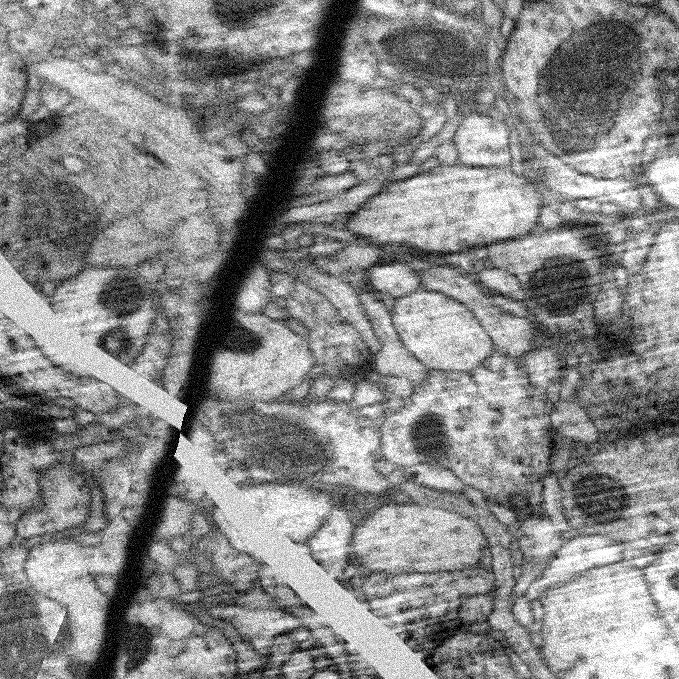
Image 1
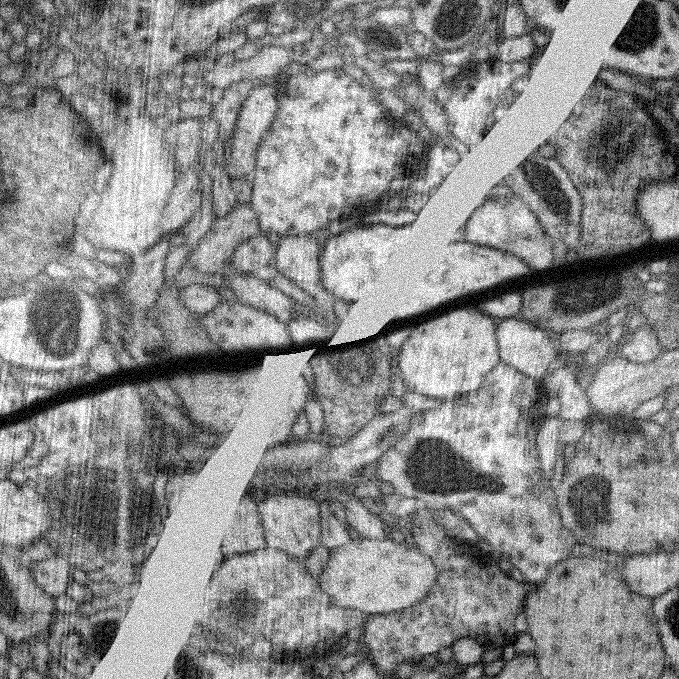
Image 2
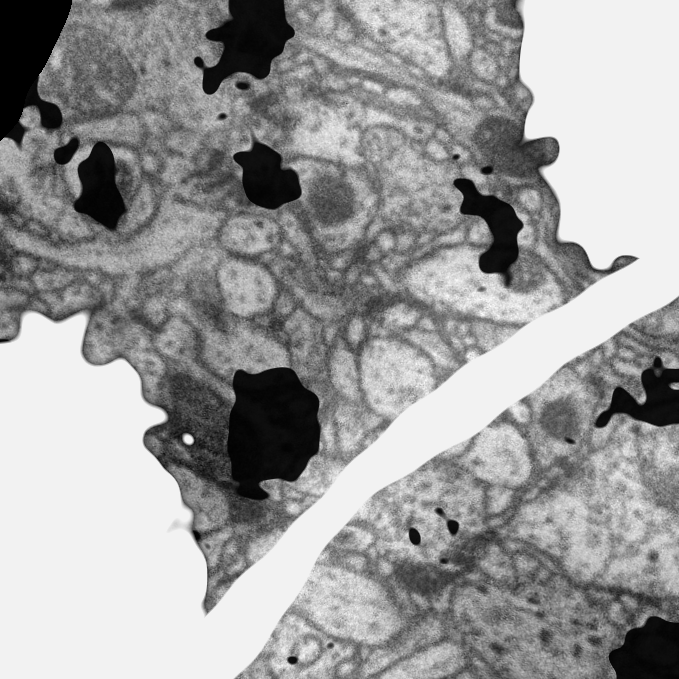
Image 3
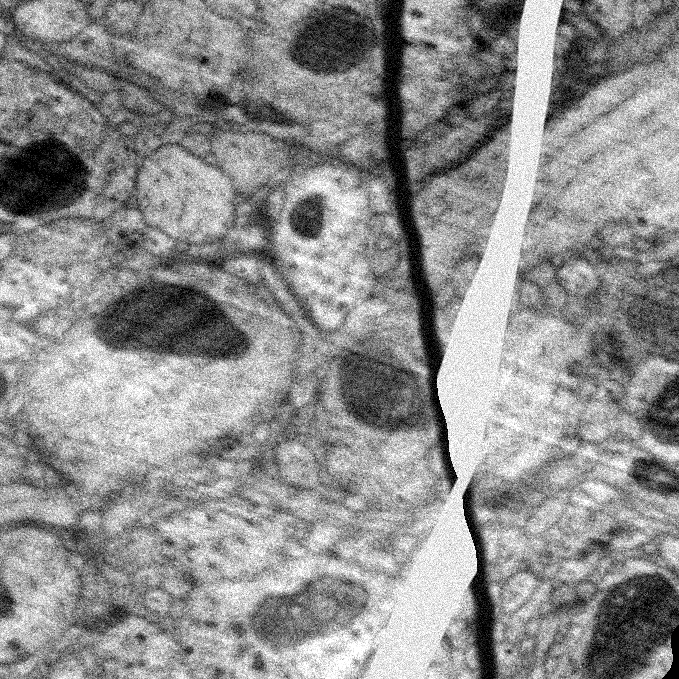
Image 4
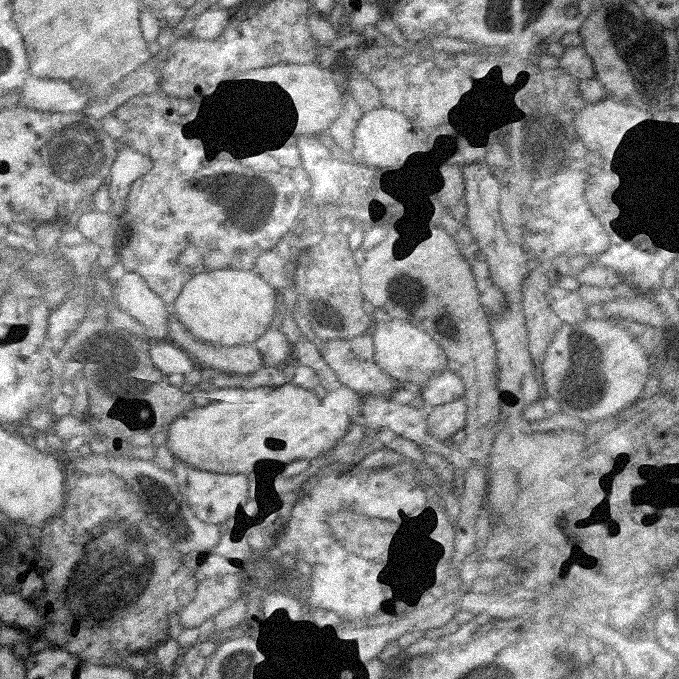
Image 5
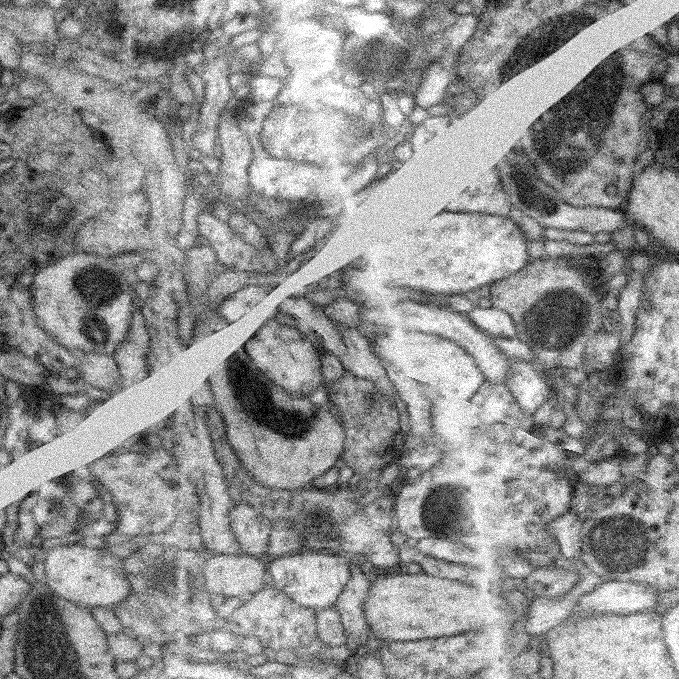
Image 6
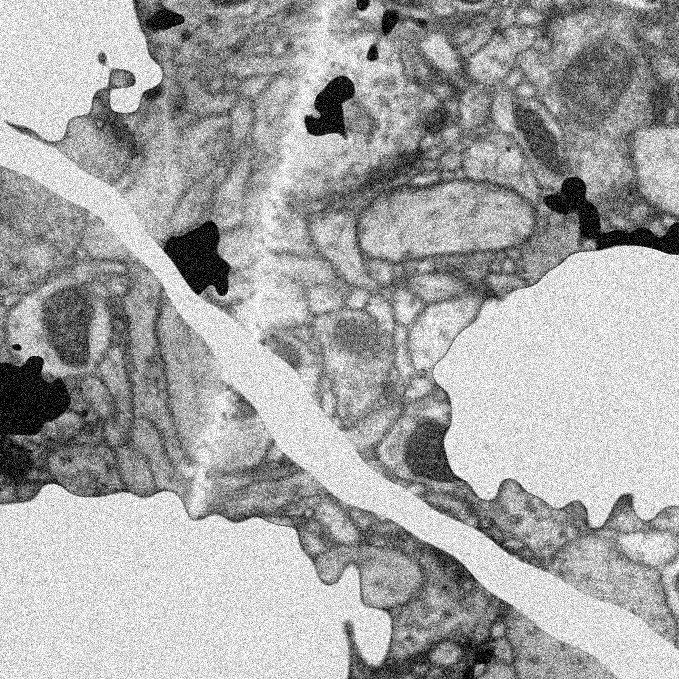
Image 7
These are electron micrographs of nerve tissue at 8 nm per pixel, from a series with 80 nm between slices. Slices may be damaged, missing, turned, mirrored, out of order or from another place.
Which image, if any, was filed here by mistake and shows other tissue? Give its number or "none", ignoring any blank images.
4

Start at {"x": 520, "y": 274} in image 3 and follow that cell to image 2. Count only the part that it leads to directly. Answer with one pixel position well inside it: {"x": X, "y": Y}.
{"x": 374, "y": 264}

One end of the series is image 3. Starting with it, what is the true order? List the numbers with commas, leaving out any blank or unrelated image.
3, 1, 6, 5, 7, 2

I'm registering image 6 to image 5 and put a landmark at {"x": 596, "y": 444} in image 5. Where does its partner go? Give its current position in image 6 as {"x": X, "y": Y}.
{"x": 76, "y": 232}

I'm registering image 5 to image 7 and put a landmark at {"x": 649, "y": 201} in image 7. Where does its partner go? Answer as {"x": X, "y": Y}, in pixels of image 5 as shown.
{"x": 54, "y": 459}

